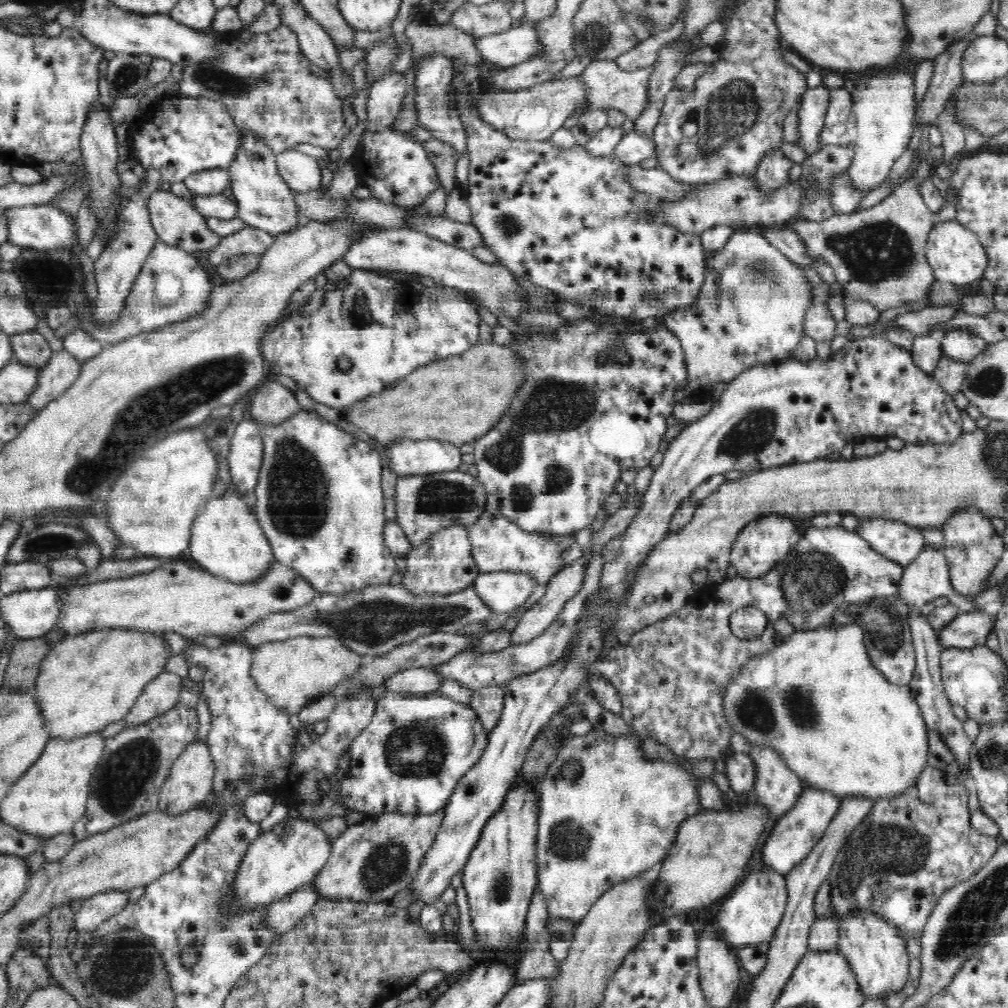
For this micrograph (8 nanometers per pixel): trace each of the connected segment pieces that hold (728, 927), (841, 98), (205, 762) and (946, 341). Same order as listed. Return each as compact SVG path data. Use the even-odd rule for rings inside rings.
M767 868L748 874L740 884L737 884L735 891L722 902L720 914L718 914L723 942L728 940L732 942L732 946L744 947L769 943L785 913L788 896L786 884L784 875Z
M844 87L832 88L830 103L822 130L823 146L845 146L857 138L856 119L852 110L851 93Z
M196 739L172 765L170 774L159 790L160 812L168 816L180 816L186 812L192 812L196 808L203 807L205 800L210 796L213 787L215 766L212 762L208 743Z
M954 329L940 337L943 355L955 362L970 363L983 354L989 345L978 334L966 329Z

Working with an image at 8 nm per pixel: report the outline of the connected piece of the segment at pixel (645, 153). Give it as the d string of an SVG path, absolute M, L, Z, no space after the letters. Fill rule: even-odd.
M633 130L625 134L620 140L613 155L622 161L624 165L638 164L643 160L655 158L657 156L657 147L654 140L637 135L637 132Z

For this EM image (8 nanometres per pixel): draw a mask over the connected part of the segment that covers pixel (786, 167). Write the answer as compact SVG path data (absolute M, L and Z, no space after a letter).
M780 150L766 152L764 158L760 159L759 170L755 175L757 186L766 195L771 195L774 190L782 188L790 180L790 170L793 163Z

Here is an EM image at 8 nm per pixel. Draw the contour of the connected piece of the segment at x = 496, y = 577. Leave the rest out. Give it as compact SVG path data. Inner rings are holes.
M502 571L494 574L480 572L473 588L493 614L508 614L524 605L536 585L534 577L527 572Z

